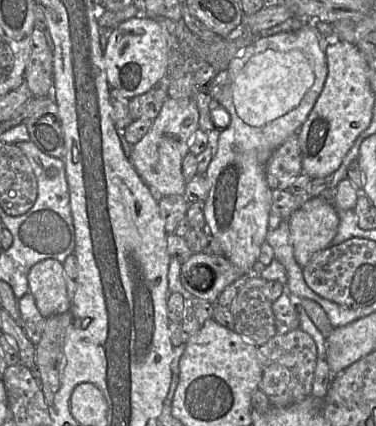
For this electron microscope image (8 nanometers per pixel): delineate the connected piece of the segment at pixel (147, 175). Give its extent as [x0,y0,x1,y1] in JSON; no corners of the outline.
[130,96,199,197]

